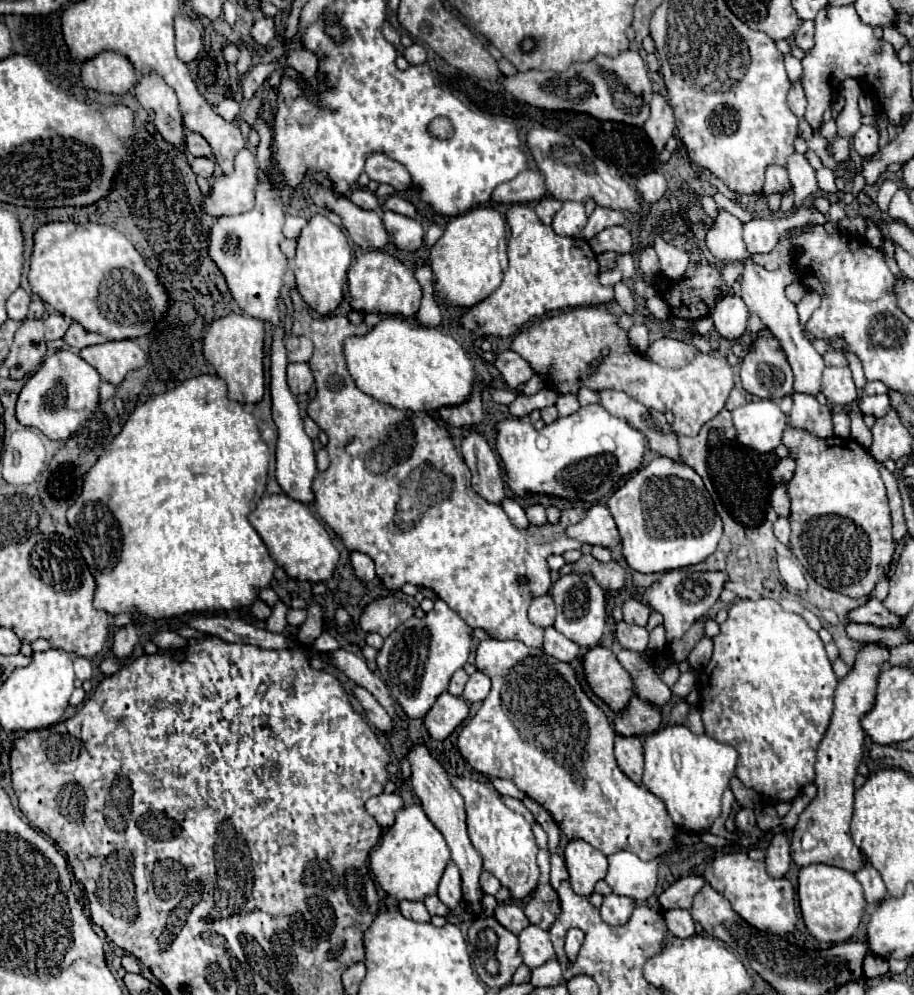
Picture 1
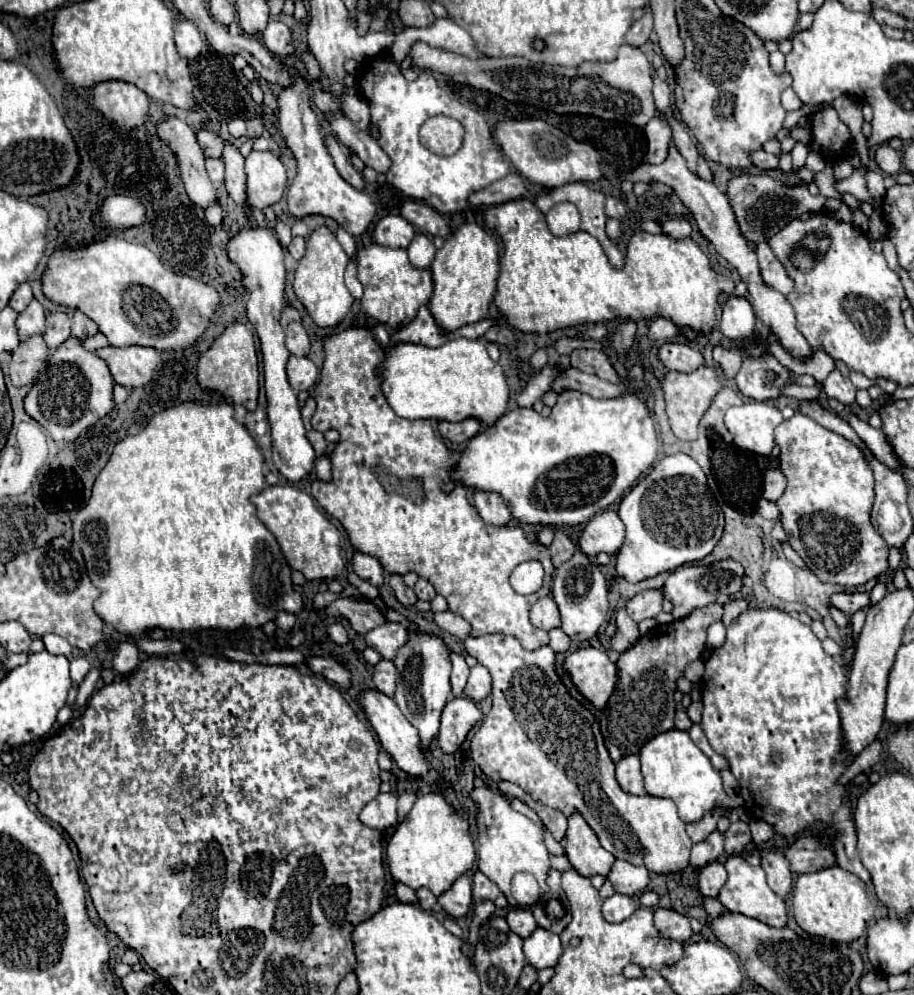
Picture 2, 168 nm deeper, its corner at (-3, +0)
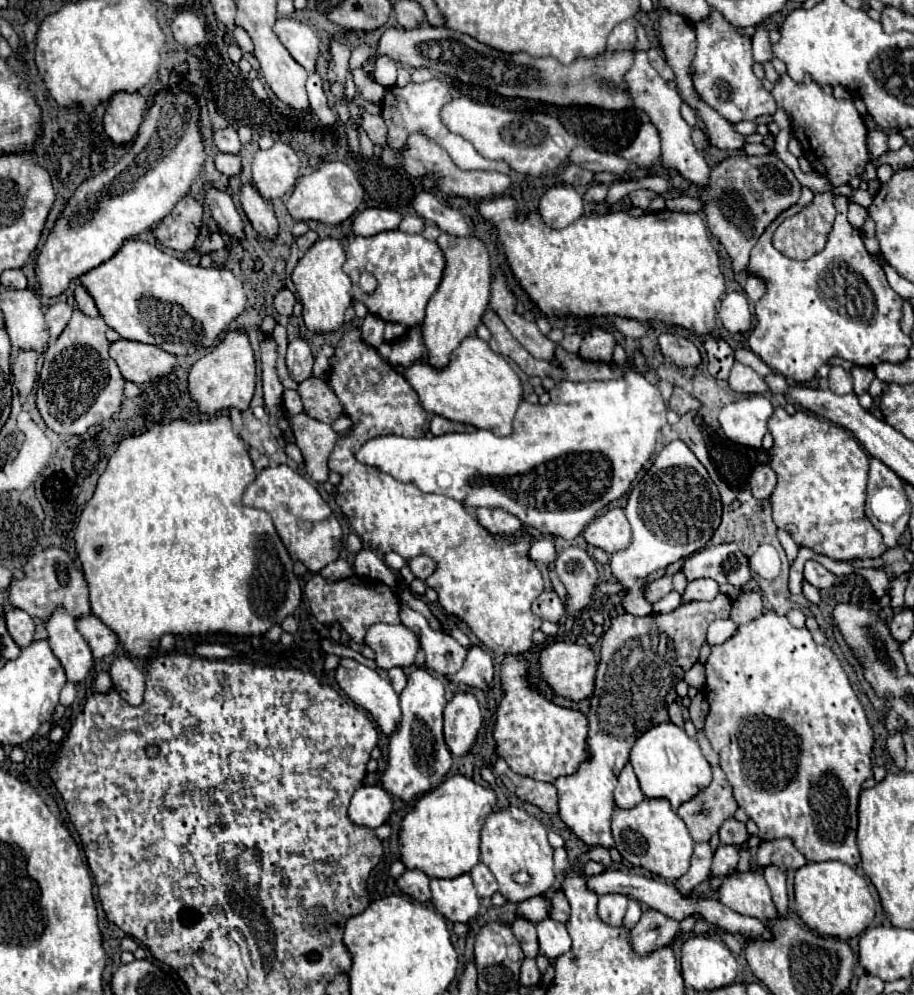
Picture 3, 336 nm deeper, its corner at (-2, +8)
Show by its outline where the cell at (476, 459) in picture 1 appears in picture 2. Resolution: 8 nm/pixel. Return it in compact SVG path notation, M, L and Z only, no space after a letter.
M473 492L473 506L477 508L479 516L485 520L485 524L493 526L507 526L511 522L511 512L497 494L487 492Z

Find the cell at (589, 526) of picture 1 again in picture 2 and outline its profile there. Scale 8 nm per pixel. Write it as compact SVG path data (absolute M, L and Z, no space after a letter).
M605 510L601 514L595 514L587 522L579 538L579 546L589 558L593 558L599 552L617 554L621 550L623 540L625 540L625 526L621 518L613 510Z

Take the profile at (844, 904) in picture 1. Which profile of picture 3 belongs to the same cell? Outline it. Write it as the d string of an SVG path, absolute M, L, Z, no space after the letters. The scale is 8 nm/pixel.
M812 862L796 870L794 880L796 914L802 922L826 936L840 940L862 934L874 920L874 898L868 890L866 878L842 862Z

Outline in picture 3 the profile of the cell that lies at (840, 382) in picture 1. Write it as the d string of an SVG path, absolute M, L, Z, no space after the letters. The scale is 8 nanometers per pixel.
M840 366L830 368L828 382L830 382L830 390L832 390L834 394L848 394L848 392L852 392L852 378L850 378L850 374L848 374L844 368L840 368Z

